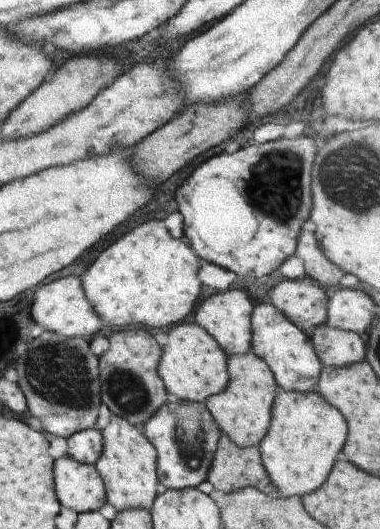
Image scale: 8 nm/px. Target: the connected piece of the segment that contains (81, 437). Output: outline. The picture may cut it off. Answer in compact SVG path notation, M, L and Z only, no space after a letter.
M89 428L67 438L67 455L82 464L94 465L102 458L104 450L103 432Z

